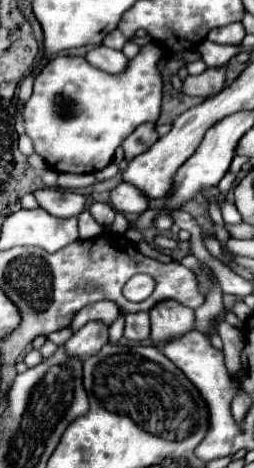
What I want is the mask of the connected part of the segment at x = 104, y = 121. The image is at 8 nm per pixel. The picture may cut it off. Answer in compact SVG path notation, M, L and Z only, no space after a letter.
M146 44L140 48L136 58L132 58L124 72L108 74L100 68L90 66L80 56L58 56L46 64L34 82L34 94L24 106L24 128L34 144L34 152L44 158L44 162L56 172L94 174L106 168L116 148L146 122L156 122L162 106L162 78L158 72L158 62L162 58L160 44Z

